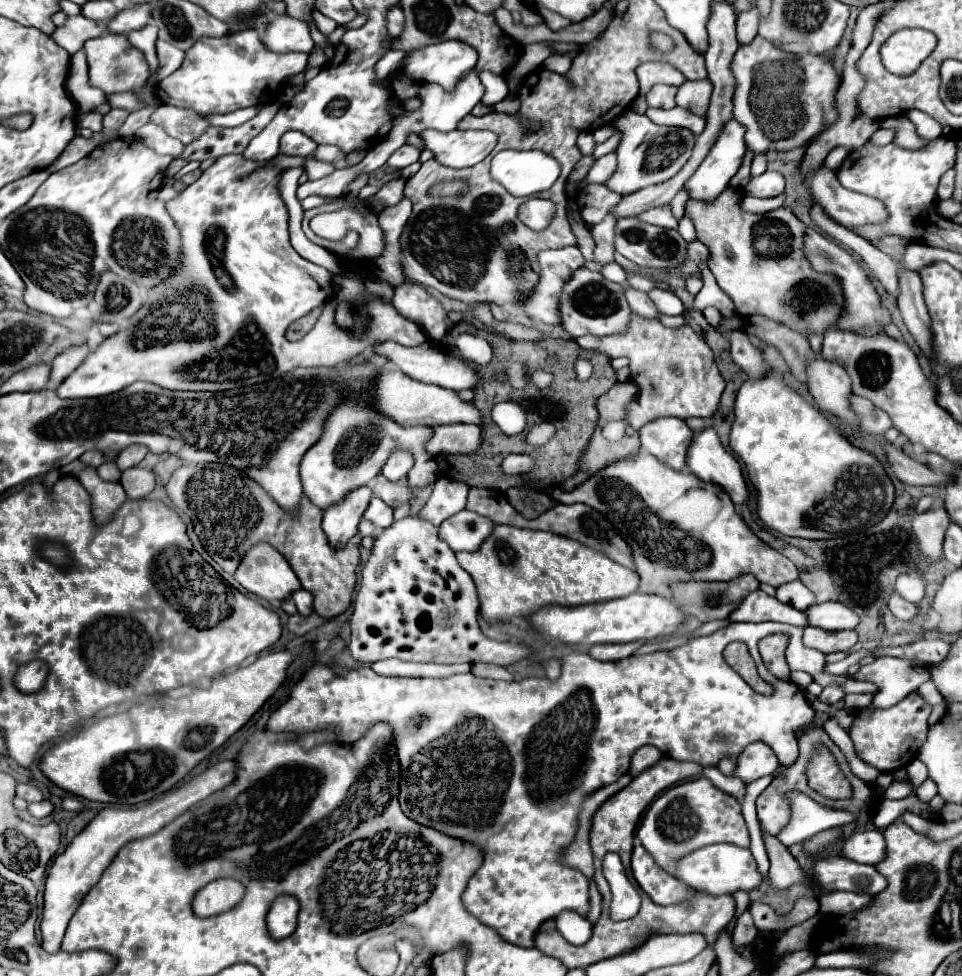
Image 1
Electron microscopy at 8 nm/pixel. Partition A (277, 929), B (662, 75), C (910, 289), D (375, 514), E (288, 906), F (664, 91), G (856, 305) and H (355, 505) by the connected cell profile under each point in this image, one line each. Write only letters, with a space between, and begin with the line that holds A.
A E
B
C
D
F
G
H

